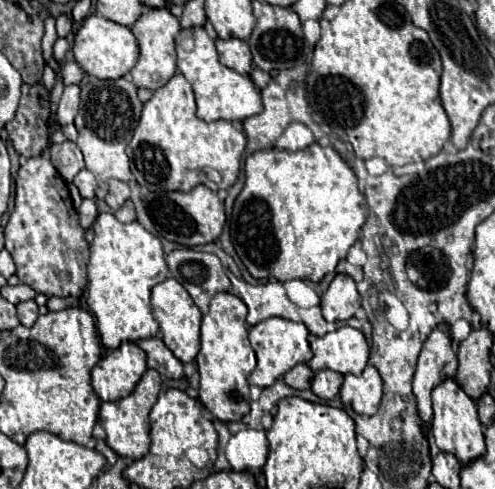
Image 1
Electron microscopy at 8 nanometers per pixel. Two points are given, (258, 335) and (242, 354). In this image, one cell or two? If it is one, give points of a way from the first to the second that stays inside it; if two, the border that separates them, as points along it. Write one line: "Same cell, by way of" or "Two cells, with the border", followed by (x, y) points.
Two cells, with the border (249, 328), (249, 342), (257, 358), (257, 364), (255, 365), (254, 370), (252, 370), (252, 373), (247, 377), (248, 384), (250, 385)

